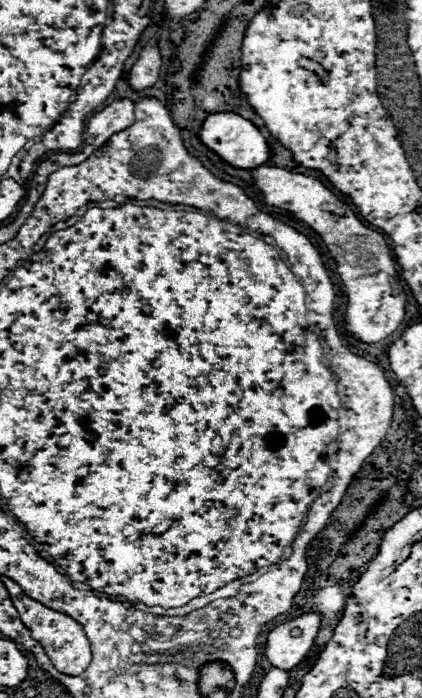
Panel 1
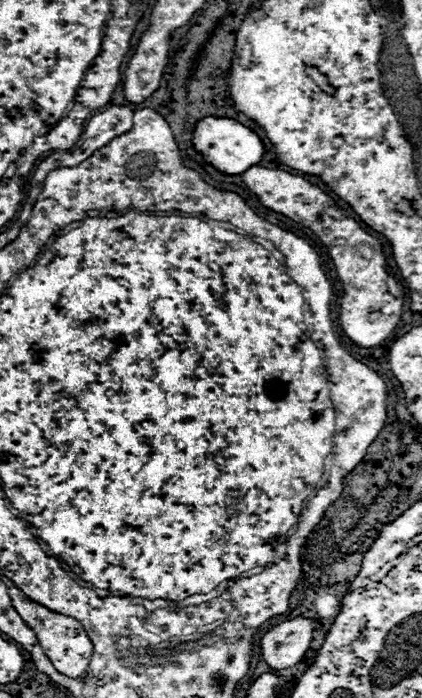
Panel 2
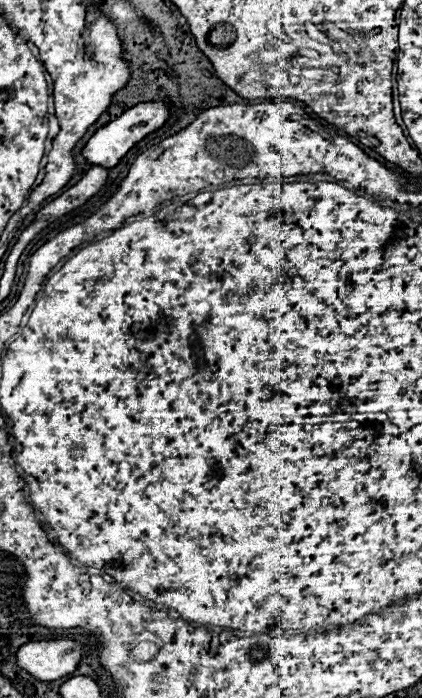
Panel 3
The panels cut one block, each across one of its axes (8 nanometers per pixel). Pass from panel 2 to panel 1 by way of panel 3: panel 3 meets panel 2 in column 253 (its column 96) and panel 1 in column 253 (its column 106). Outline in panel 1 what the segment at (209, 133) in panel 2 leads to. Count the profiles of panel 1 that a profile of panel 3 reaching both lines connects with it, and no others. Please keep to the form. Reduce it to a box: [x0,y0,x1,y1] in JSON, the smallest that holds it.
[200,112,270,168]

